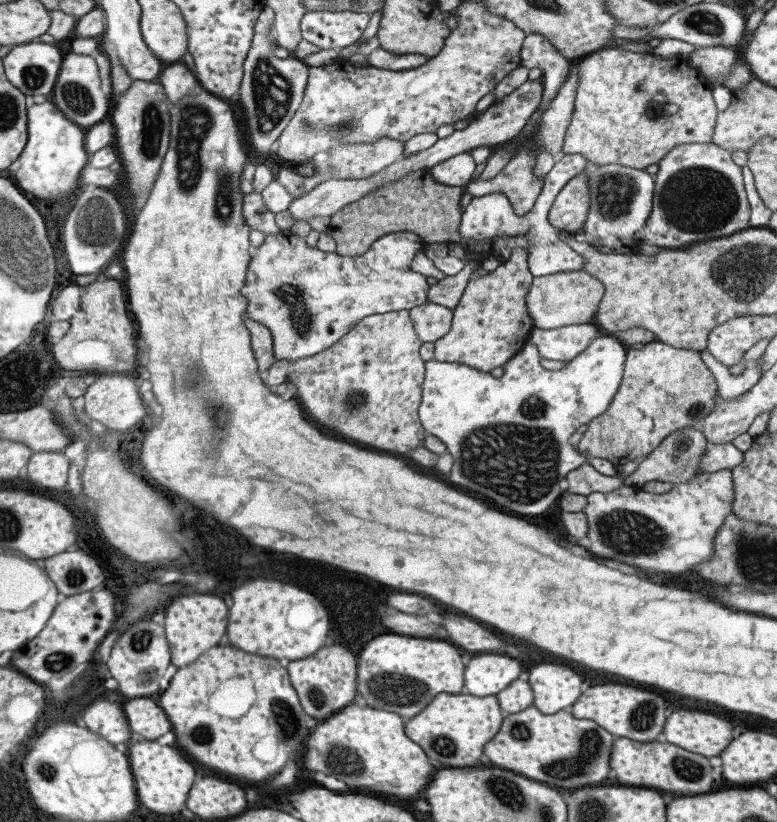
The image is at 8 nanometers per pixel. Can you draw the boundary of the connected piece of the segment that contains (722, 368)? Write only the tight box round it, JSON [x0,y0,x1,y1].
[699,348,761,400]

